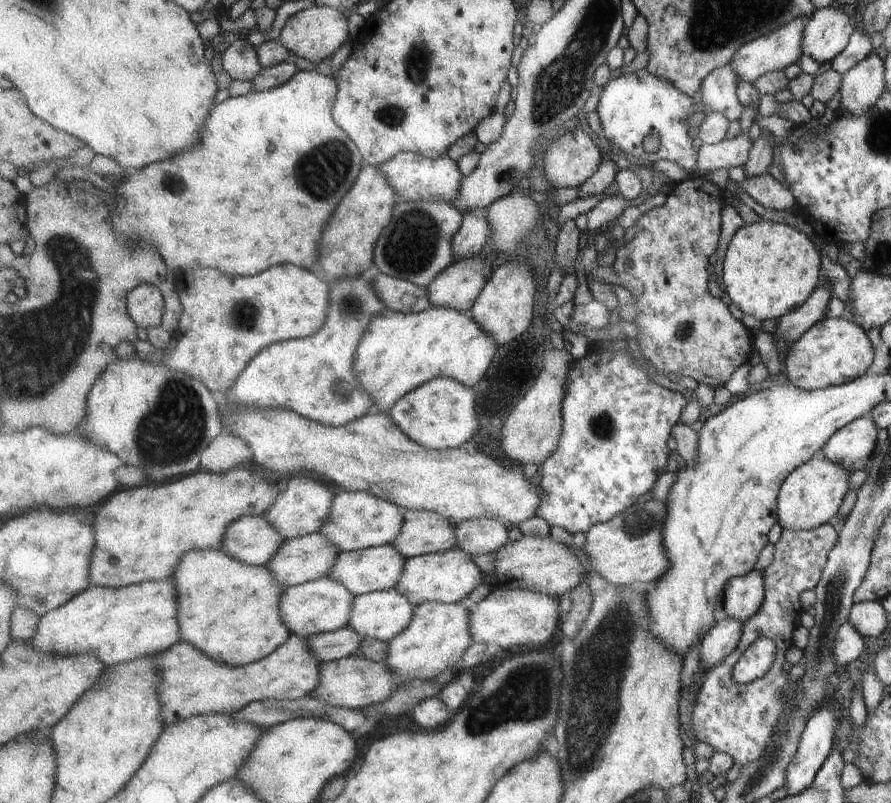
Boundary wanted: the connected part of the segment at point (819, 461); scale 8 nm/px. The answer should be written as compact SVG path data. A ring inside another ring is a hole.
M815 454L808 462L798 465L783 481L776 499L777 523L783 529L807 531L832 523L848 491L850 472L840 463Z

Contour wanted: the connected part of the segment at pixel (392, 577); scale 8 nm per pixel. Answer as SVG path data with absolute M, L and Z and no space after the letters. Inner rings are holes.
M393 544L384 545L368 550L341 553L328 577L337 580L359 597L368 593L395 589L403 577L406 563L407 558L400 554Z

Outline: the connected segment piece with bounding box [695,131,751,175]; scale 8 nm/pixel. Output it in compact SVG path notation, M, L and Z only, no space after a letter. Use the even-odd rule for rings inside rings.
M748 131L740 132L731 140L724 139L713 145L703 145L700 150L697 175L705 175L705 171L720 168L733 168L745 165L751 147Z

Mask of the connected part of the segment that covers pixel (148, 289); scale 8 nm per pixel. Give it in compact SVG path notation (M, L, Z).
M143 283L130 291L127 309L135 323L147 330L150 327L162 327L166 312L166 303L159 286Z

